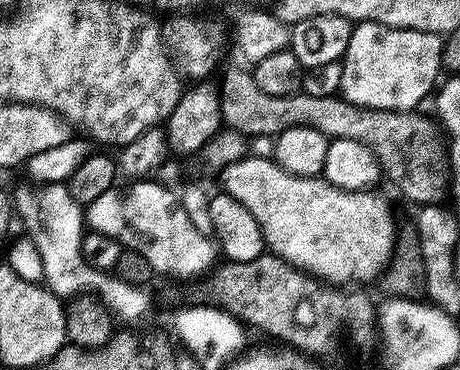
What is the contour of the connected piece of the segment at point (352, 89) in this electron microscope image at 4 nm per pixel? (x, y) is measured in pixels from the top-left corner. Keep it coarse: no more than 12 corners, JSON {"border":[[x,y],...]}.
{"border":[[358,24],[339,90],[358,107],[418,108],[440,36]]}

